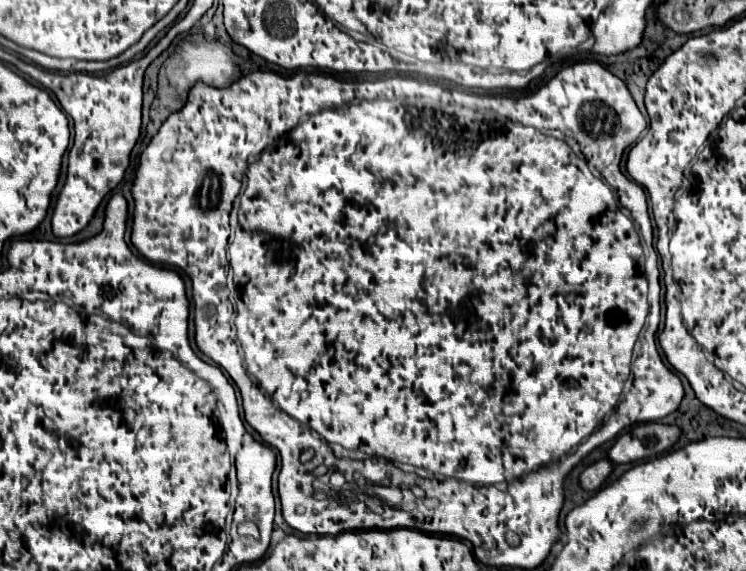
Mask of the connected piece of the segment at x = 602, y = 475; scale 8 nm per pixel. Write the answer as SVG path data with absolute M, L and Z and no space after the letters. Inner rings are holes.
M600 460L600 462L592 464L592 466L588 466L580 474L582 490L598 490L602 486L602 482L608 478L610 472L612 472L612 462L610 460Z

